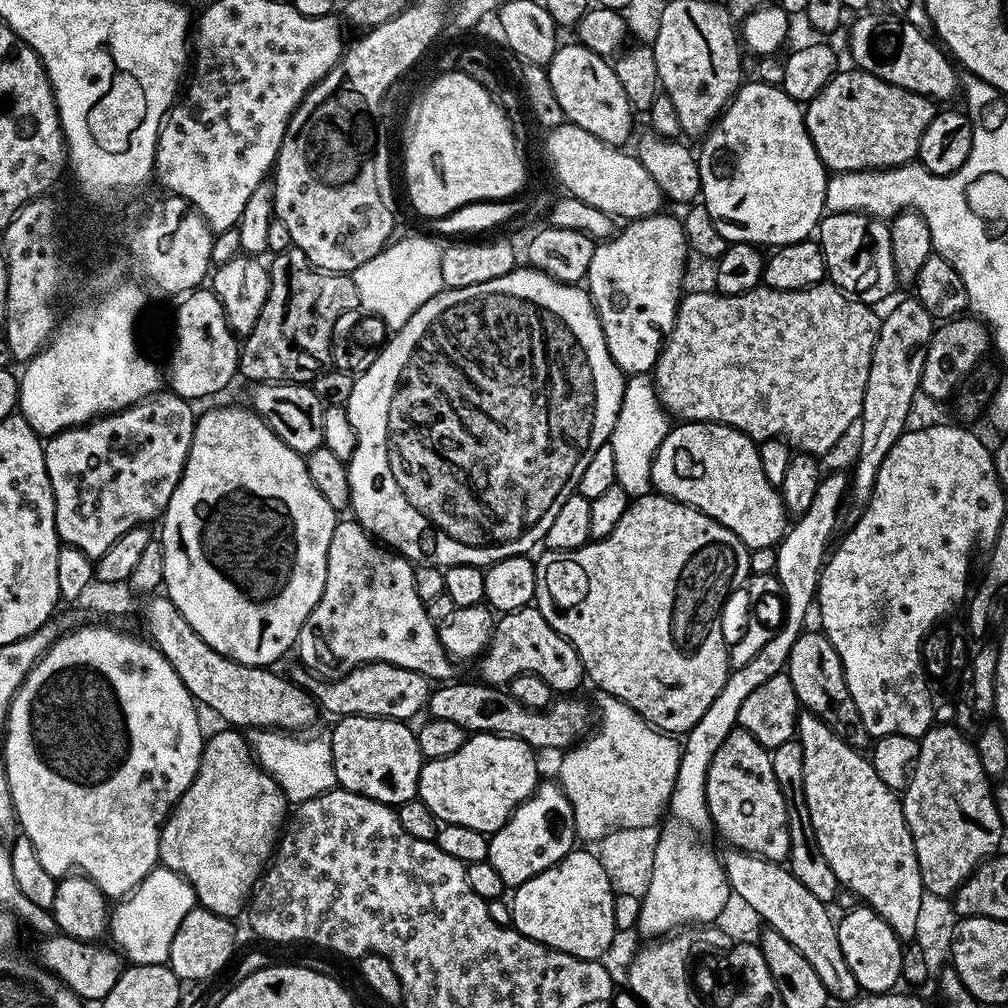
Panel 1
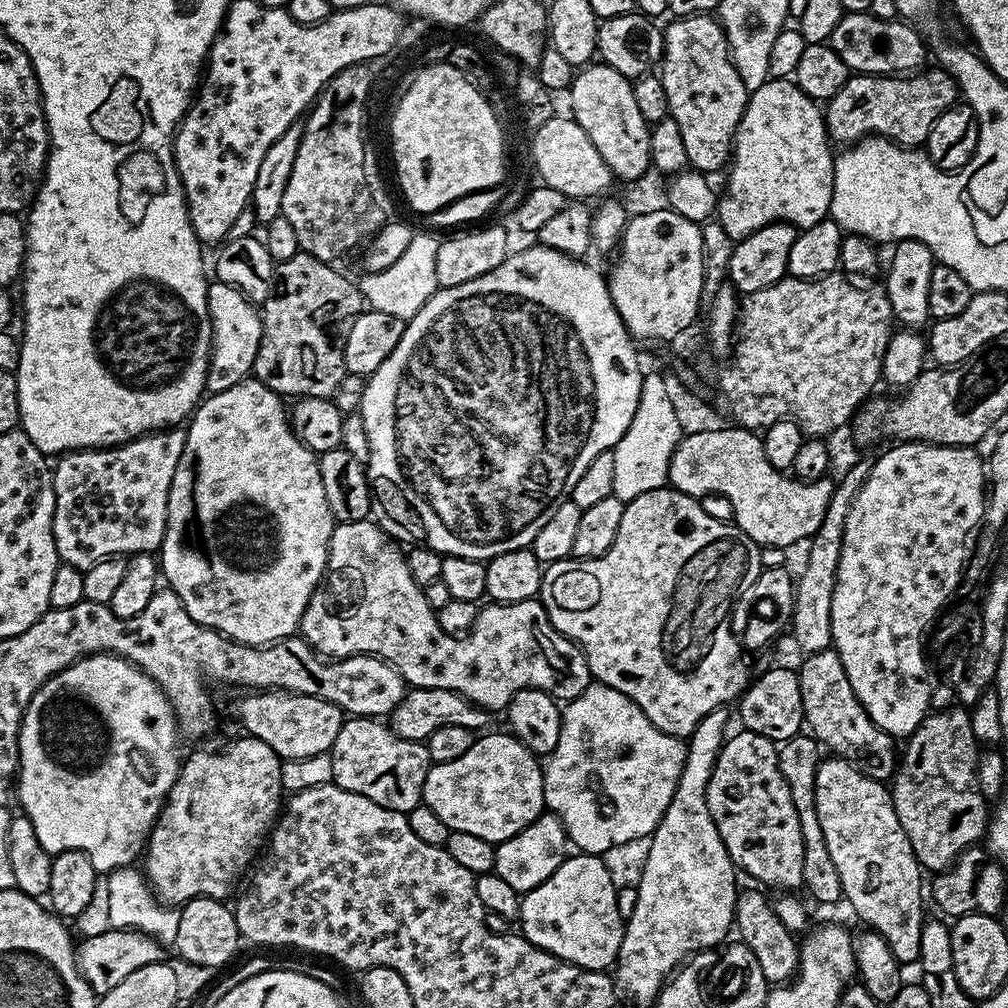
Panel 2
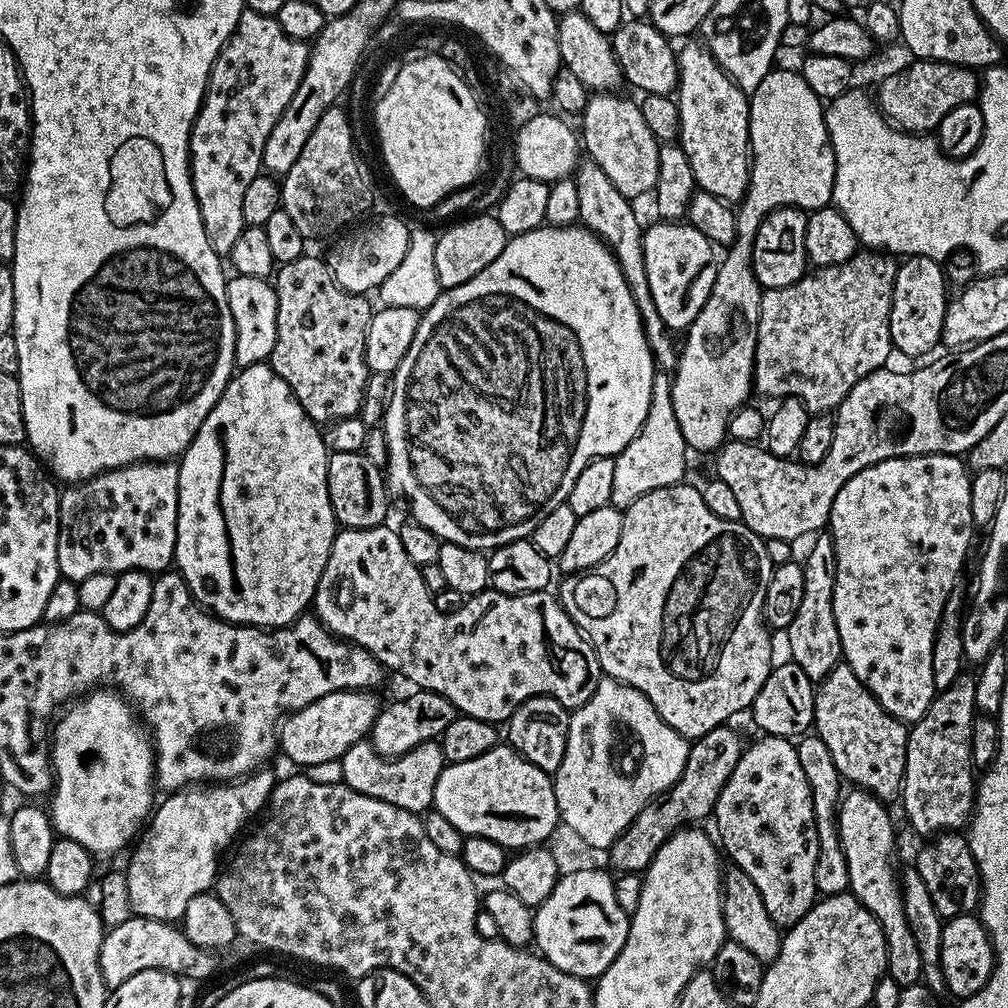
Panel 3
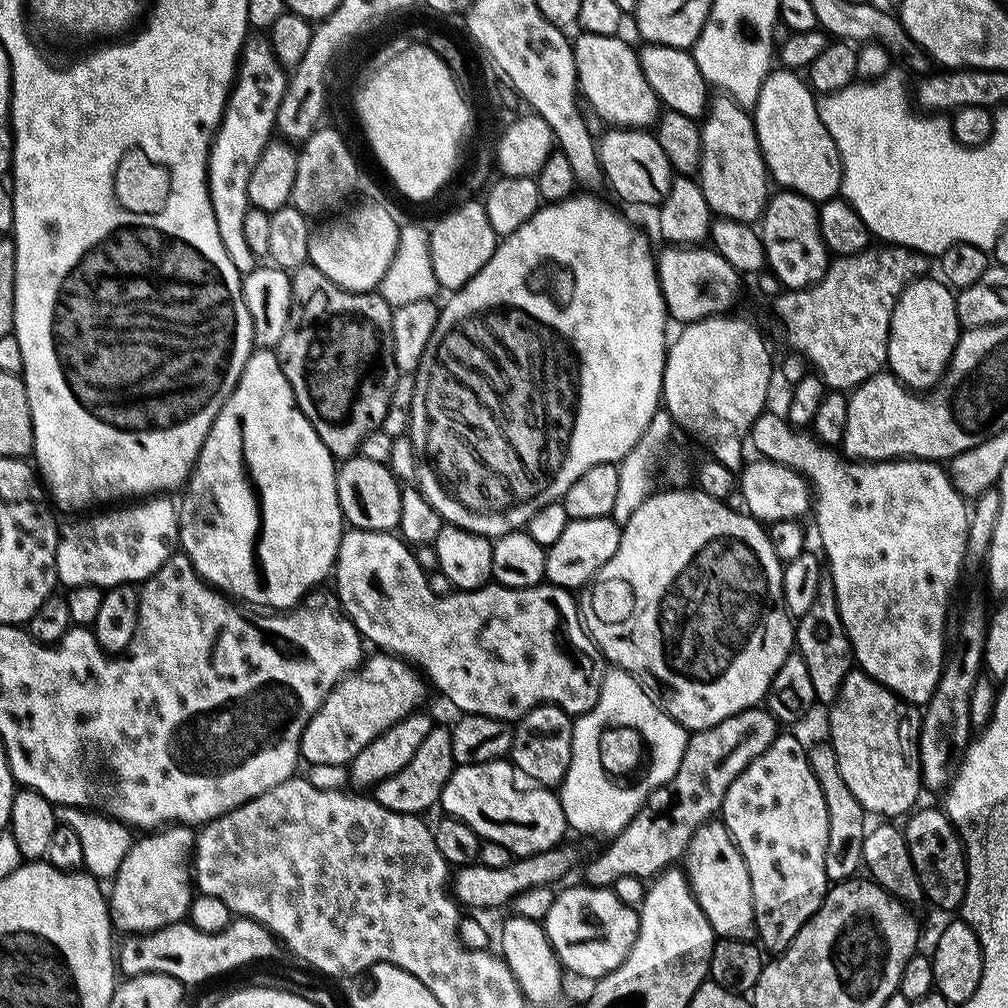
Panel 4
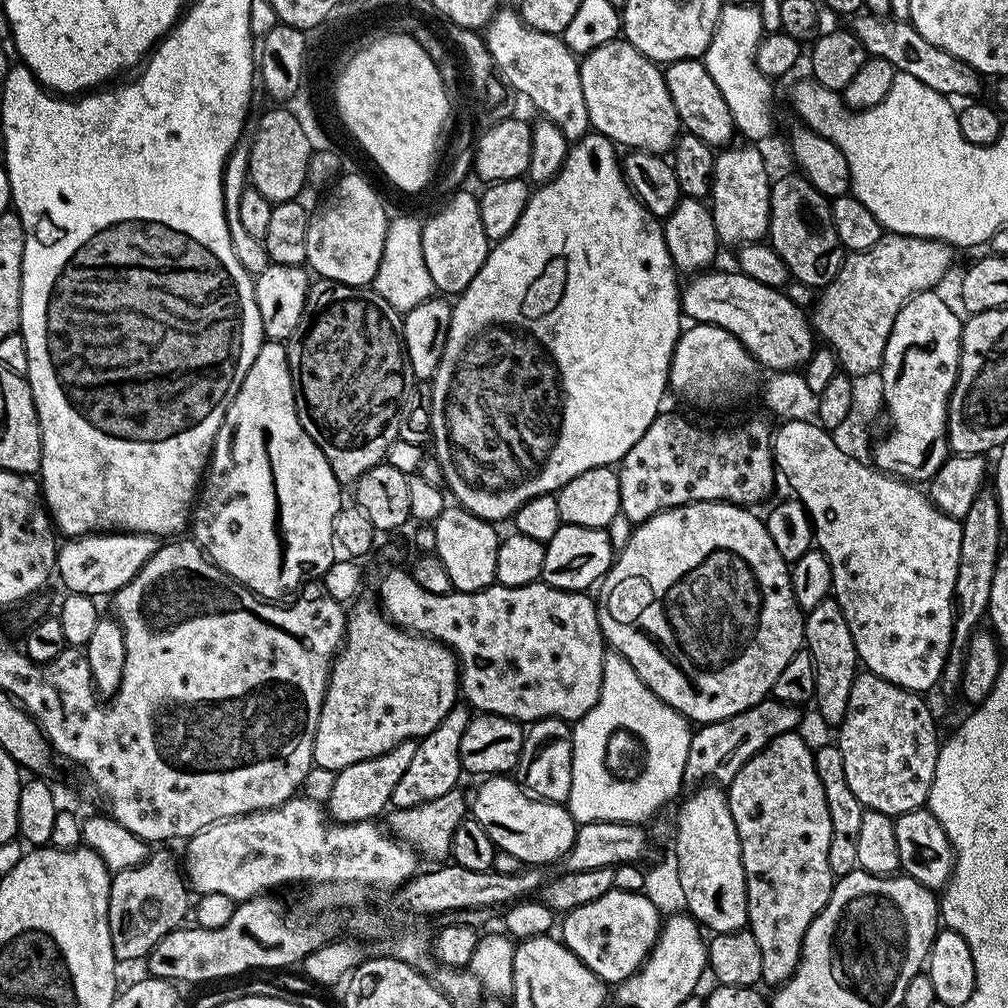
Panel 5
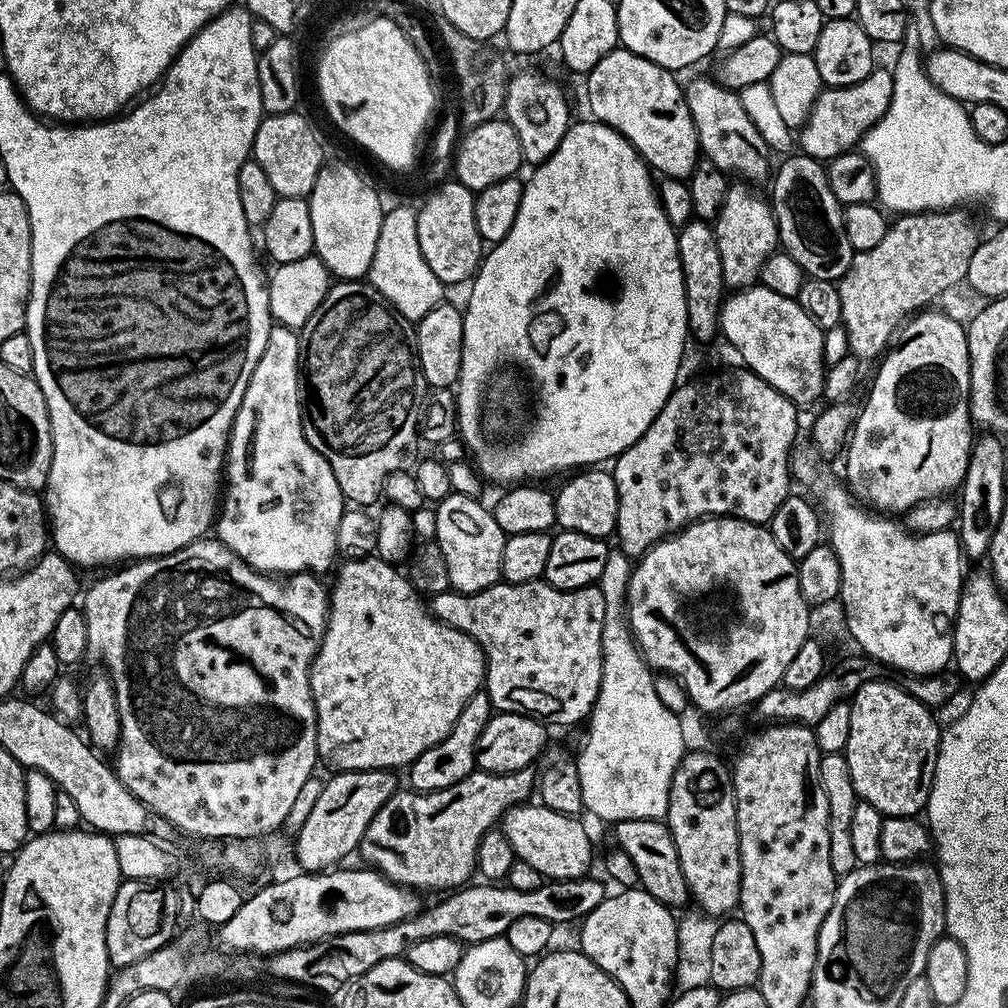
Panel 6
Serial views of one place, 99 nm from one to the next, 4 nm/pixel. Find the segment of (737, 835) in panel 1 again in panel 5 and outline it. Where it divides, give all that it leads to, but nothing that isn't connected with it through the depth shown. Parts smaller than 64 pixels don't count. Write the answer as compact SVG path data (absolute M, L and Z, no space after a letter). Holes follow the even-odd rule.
M799 731L774 738L727 785L728 809L734 818L742 846L742 866L748 879L748 928L758 938L762 950L761 981L766 985L785 984L796 973L806 930L826 906L832 893L834 877L830 870L830 810L826 810L826 794L818 782L814 752Z

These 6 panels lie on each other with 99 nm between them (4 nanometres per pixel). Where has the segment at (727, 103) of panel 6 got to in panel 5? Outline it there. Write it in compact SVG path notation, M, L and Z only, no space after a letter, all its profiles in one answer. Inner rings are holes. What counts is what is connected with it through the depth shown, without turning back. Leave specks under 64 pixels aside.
M703 59L676 60L663 69L663 74L666 90L670 90L670 98L674 102L674 110L678 110L683 131L694 134L709 146L731 145L732 135L735 137L738 132L736 124L721 90L718 90L717 83L710 78L710 70L706 70Z

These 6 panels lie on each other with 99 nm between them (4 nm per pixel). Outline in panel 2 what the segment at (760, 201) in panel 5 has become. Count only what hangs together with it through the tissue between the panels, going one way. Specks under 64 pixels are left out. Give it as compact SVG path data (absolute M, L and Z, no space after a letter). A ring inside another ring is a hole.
M697 14L695 16L682 16L671 21L673 24L669 28L663 29L664 33L664 54L658 65L658 75L662 86L666 90L666 102L668 103L668 114L671 120L678 122L678 131L682 134L682 146L686 146L686 158L689 165L695 171L705 174L713 174L725 167L732 159L732 143L736 141L736 131L738 130L738 122L742 122L742 114L748 105L748 98L750 93L746 86L738 78L738 70L732 65L732 56L728 53L728 40L724 37L724 30L720 26L720 21L712 14Z

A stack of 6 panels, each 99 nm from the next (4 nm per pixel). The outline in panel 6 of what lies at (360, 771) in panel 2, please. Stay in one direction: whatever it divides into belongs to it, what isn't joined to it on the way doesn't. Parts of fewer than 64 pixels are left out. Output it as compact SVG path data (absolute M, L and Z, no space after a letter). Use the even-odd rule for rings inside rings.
M481 690L475 692L462 706L462 714L458 714L458 722L454 722L454 730L442 738L440 744L430 746L414 763L409 764L406 769L406 775L410 783L411 791L414 792L437 792L446 790L446 786L454 786L462 782L471 772L477 771L476 767L476 747L478 738L482 736L482 730L486 730L486 722L494 714L494 709L488 693Z

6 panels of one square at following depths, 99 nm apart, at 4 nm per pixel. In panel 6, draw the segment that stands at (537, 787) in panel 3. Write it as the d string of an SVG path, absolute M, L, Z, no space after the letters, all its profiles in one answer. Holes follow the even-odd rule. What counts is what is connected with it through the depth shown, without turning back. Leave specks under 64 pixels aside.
M525 802L504 813L502 831L506 838L510 838L516 859L530 862L541 877L548 880L576 880L585 875L592 864L592 840L580 822L577 817L558 814L539 802Z

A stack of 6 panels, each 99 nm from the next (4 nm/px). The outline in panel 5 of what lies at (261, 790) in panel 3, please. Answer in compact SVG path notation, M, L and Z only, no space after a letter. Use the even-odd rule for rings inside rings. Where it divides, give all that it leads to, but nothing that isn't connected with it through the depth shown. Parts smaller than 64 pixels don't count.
M153 851L143 864L115 873L110 886L108 925L110 926L110 942L117 961L143 961L148 952L154 950L154 946L158 946L158 942L162 942L162 938L167 932L172 931L173 928L181 927L185 923L184 915L187 912L189 915L190 912L188 896L190 897L190 888L182 875L181 865L178 863L177 857L175 860L168 852Z

